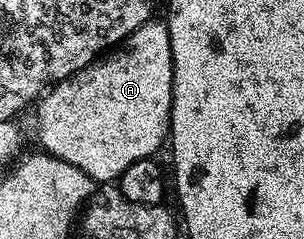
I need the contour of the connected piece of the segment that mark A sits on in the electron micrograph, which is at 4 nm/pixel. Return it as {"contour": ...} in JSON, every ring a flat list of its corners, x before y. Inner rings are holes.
{"contour":[[150,22,139,26,126,40,121,41,120,45,108,54,88,64,86,68,80,68,74,76,68,80,59,80,52,85,40,97,37,108,37,140,44,151,50,153,60,160,69,160,71,166,84,168,87,175,94,178,120,178,123,170,131,166,133,160,148,160,153,151,156,150,157,144,166,143,167,140,167,121,171,118,171,106,173,105,173,59,171,58,171,38,164,23,156,24]]}

